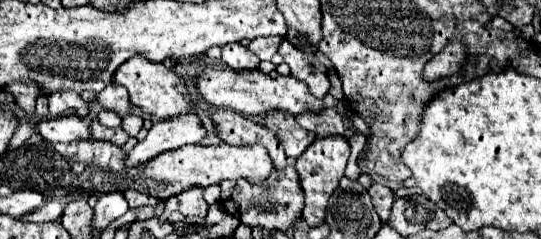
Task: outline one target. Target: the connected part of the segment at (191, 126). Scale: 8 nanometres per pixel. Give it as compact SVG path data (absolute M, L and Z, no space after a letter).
M180 114L176 118L160 120L148 130L148 136L128 152L128 166L138 166L166 150L198 144L204 138L206 128L196 114Z

